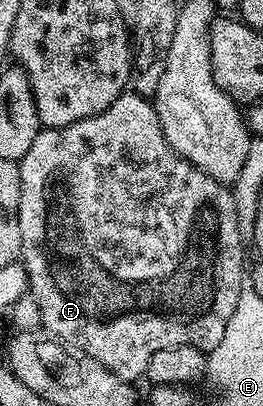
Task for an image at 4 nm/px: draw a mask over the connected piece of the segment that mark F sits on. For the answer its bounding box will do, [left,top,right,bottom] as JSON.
[17,90,247,382]

